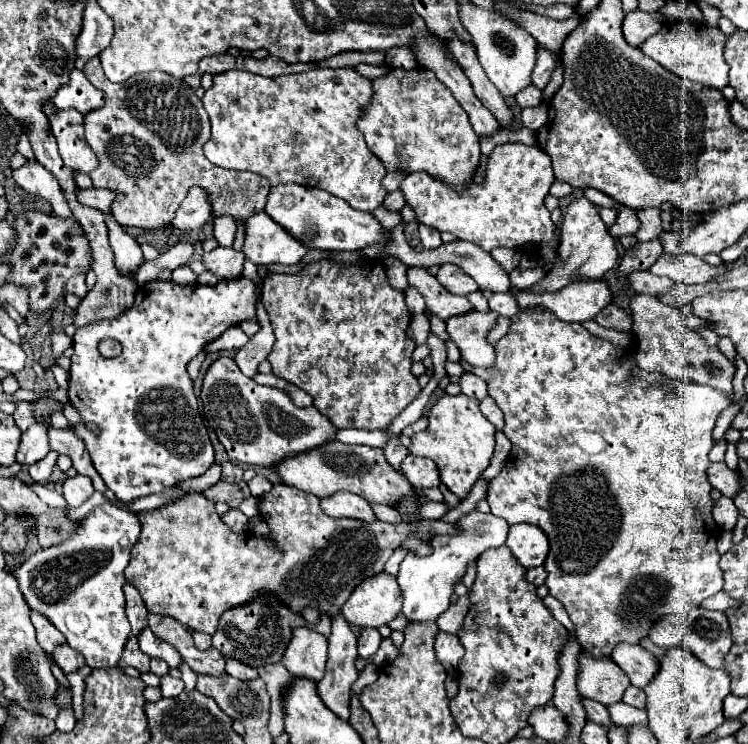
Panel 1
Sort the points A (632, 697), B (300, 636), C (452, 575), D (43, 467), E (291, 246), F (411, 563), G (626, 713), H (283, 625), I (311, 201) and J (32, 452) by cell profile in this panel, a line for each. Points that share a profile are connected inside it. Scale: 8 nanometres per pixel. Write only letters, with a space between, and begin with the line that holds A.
A
B
C F
D
E
G
H
I
J

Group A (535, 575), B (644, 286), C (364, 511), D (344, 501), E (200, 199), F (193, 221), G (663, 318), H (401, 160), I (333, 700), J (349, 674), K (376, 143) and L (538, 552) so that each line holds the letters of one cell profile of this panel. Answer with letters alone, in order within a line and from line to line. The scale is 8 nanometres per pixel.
A
B
C D
E F
G
H K
I J
L

